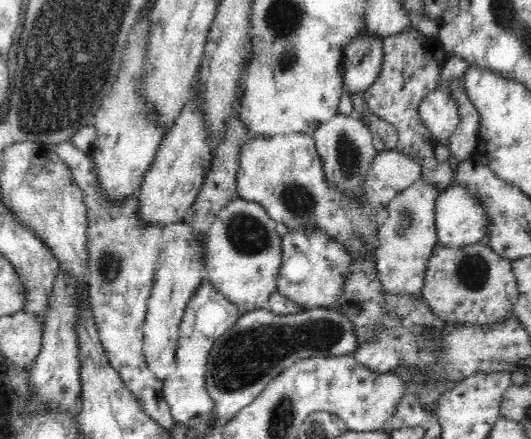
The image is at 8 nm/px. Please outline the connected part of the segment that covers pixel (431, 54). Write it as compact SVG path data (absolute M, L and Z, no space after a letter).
M414 27L405 28L402 33L383 37L384 57L379 76L372 87L362 92L368 109L380 119L391 123L398 132L396 151L411 157L421 165L421 179L444 191L451 185L454 171L442 168L435 156L437 139L424 127L419 116L419 105L440 85L440 77L448 53L436 36L426 36Z

